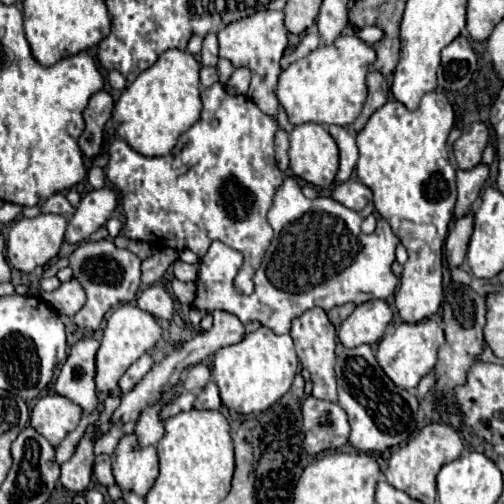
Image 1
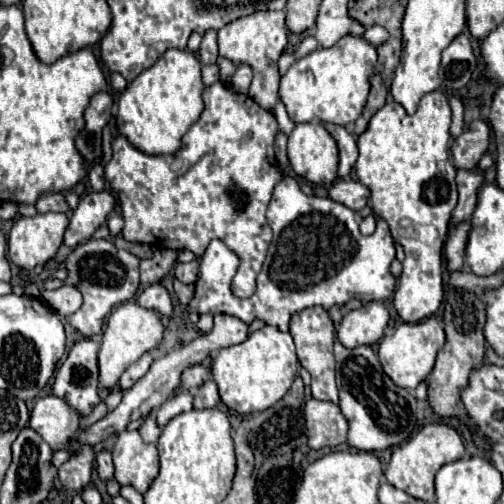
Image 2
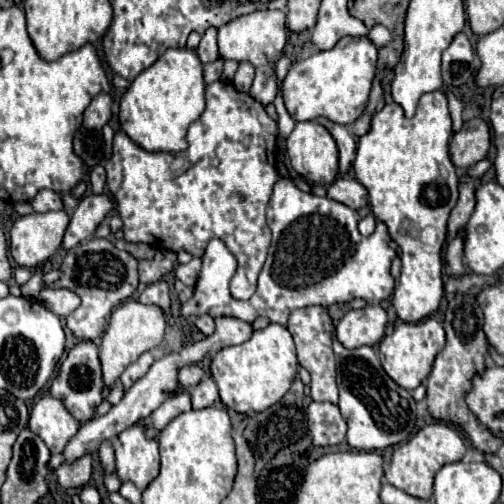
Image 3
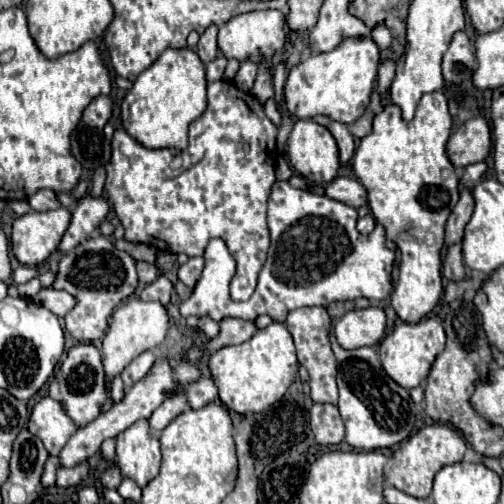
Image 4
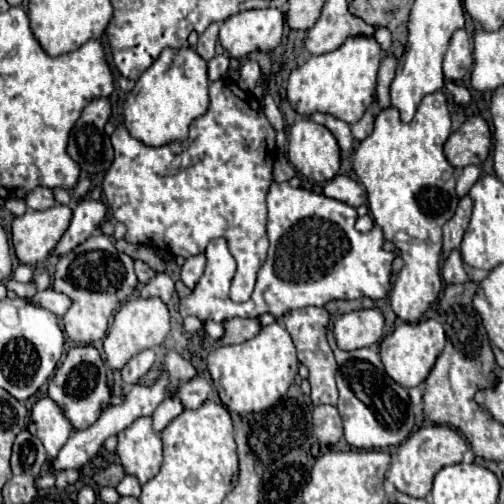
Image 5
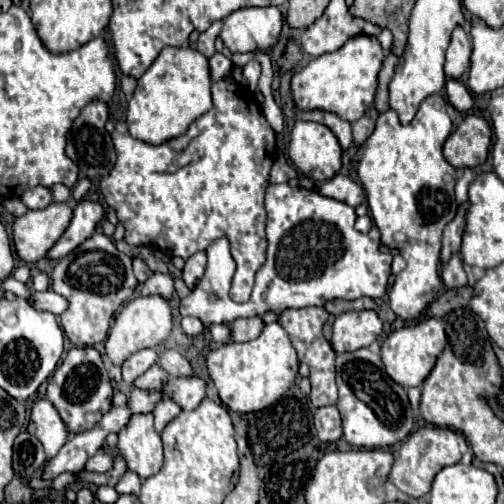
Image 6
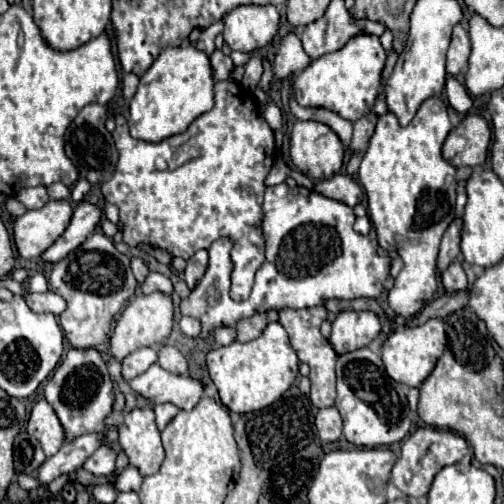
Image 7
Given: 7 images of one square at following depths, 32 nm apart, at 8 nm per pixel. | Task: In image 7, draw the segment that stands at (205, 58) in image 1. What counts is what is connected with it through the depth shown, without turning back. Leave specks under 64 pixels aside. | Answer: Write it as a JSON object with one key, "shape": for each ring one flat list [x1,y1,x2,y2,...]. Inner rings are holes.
{"shape":[[216,22,216,24,212,24,210,28,206,28,206,30,202,30,202,34,200,34,200,38,198,38,198,44,196,44,196,48,198,50,202,50,202,52,206,52,208,56,214,52,214,38,222,32,222,22]]}

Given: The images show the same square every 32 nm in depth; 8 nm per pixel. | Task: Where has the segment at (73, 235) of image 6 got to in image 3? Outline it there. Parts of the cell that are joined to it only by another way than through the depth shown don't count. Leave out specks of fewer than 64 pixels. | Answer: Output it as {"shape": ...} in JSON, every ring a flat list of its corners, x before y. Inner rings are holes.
{"shape":[[86,194,86,196,82,196,78,202,78,208,74,210,74,214,70,218,62,246,66,250,70,250,70,248,76,248,82,240,92,238,94,230,108,216,112,206,114,204,112,204,110,194]]}

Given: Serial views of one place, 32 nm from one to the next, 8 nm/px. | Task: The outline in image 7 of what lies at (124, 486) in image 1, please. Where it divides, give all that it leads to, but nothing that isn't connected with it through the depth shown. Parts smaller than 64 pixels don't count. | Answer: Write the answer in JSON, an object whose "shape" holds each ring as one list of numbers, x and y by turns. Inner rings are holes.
{"shape":[[152,408,128,412,118,432,118,444,126,452,130,466,134,466,142,476,156,474,164,462,164,448,154,424]]}

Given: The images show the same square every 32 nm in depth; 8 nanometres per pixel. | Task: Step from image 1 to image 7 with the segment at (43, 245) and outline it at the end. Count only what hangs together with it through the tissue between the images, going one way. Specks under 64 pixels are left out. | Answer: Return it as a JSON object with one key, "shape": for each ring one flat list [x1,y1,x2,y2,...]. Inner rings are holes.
{"shape":[[50,200,42,210,28,210,14,222,14,244,24,260,40,258,66,230,72,218,68,200]]}

